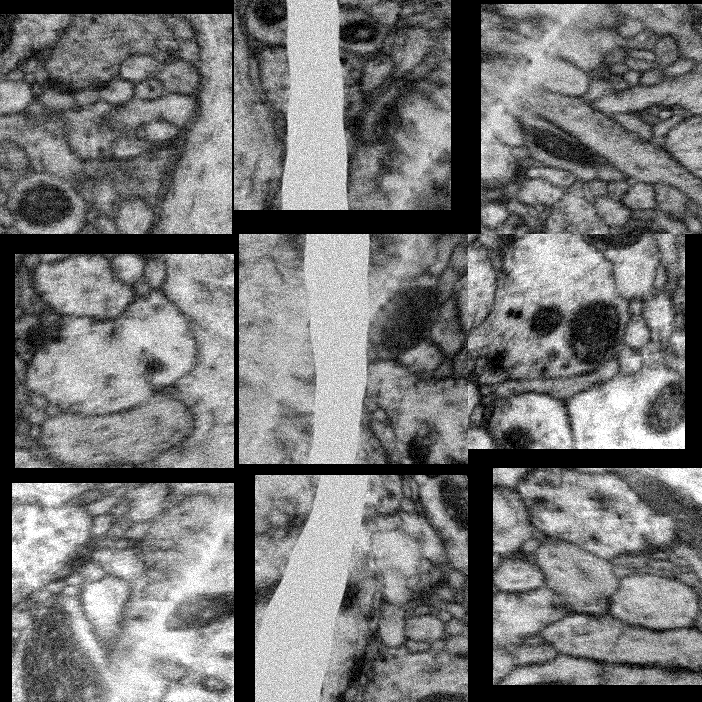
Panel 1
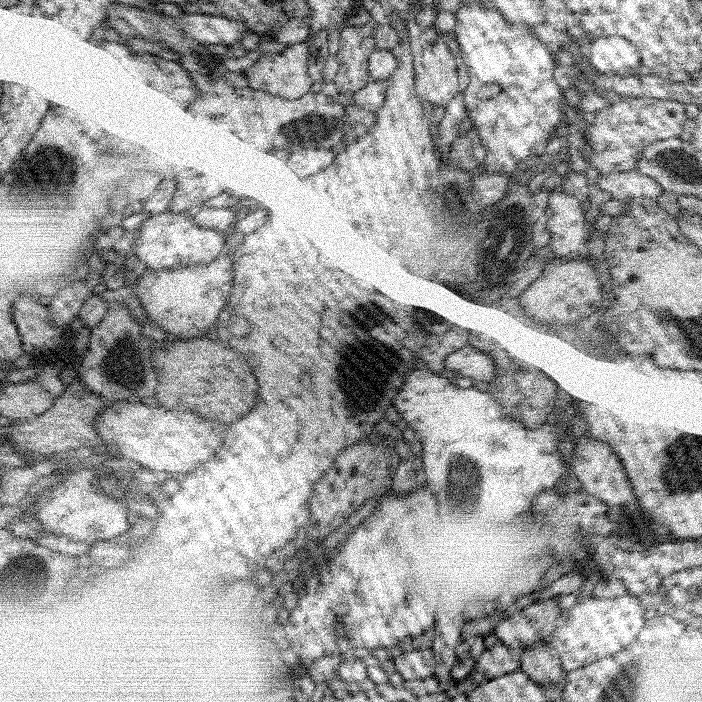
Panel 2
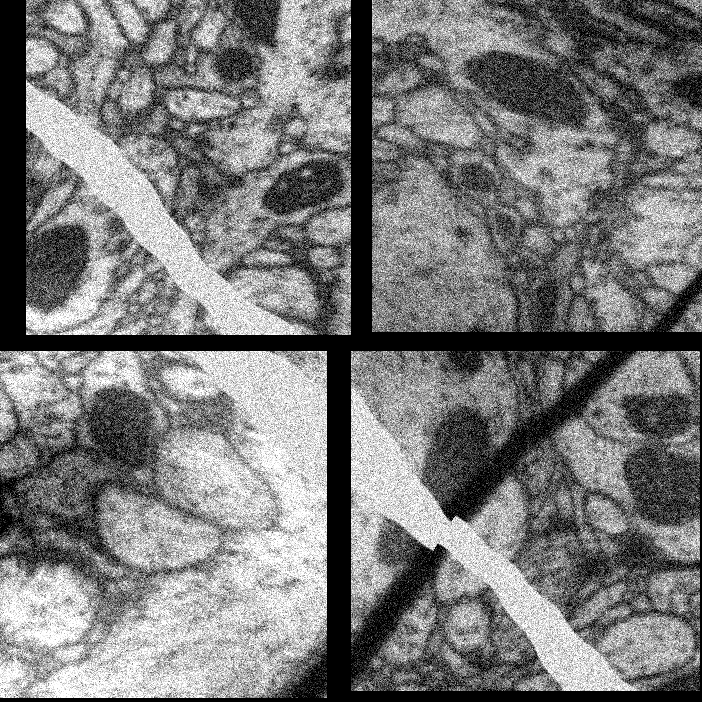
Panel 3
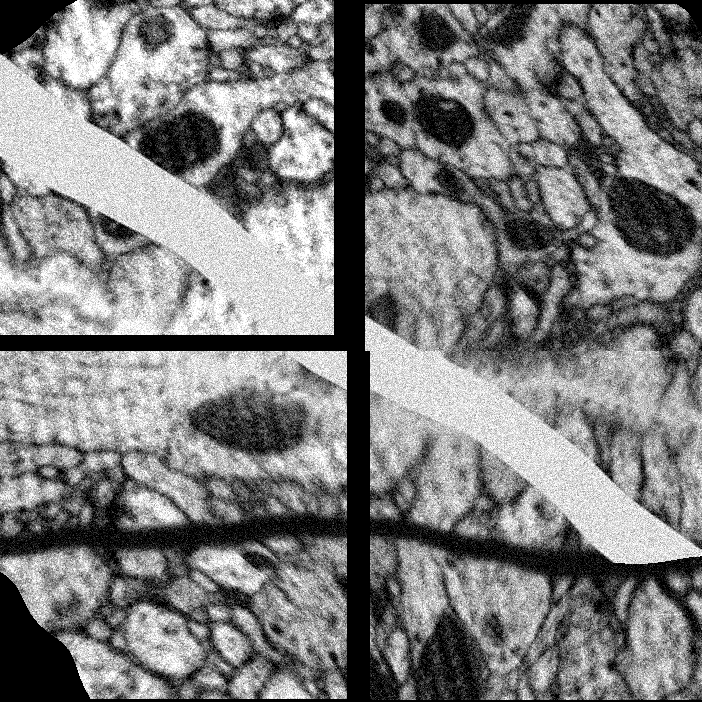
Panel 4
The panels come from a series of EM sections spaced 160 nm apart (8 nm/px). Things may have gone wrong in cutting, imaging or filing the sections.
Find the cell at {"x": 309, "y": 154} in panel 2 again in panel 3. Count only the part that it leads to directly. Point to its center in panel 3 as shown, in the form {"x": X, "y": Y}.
{"x": 330, "y": 227}

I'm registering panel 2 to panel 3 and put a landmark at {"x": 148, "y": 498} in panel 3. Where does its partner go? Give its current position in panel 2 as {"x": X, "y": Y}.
{"x": 166, "y": 420}

